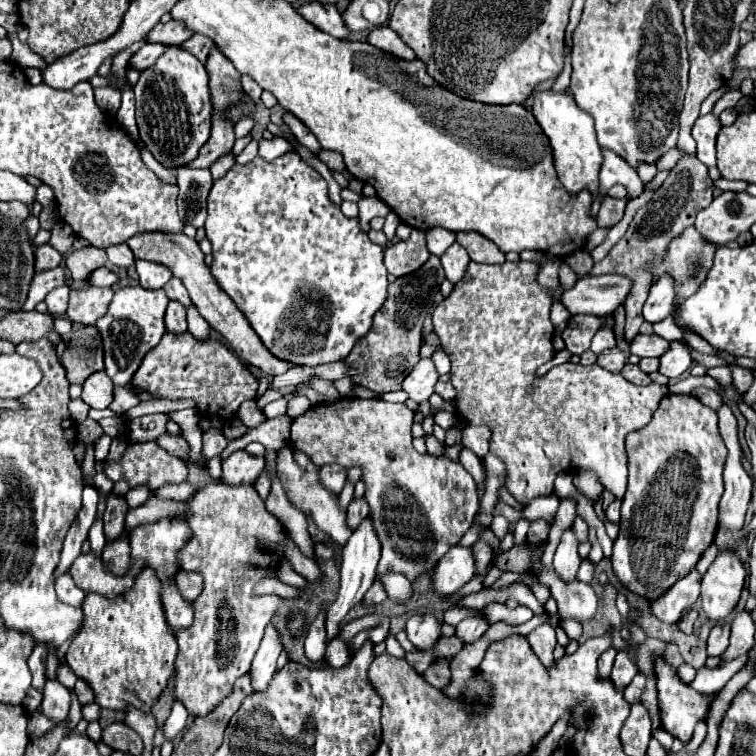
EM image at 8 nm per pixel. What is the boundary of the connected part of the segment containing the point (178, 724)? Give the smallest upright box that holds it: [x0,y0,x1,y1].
[163,703,187,739]

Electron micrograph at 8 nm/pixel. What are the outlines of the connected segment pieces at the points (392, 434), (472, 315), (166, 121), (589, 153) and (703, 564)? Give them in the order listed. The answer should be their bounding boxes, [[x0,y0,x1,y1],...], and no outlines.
[[291,397,479,581],[433,261,669,505],[135,45,211,169],[531,89,601,197],[696,543,719,575]]

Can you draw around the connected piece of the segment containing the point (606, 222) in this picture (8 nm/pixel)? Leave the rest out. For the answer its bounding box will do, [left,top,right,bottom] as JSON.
[597,195,625,227]

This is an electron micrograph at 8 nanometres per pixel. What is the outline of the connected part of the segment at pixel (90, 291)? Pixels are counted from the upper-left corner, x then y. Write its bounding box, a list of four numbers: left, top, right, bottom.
[67,287,113,325]

